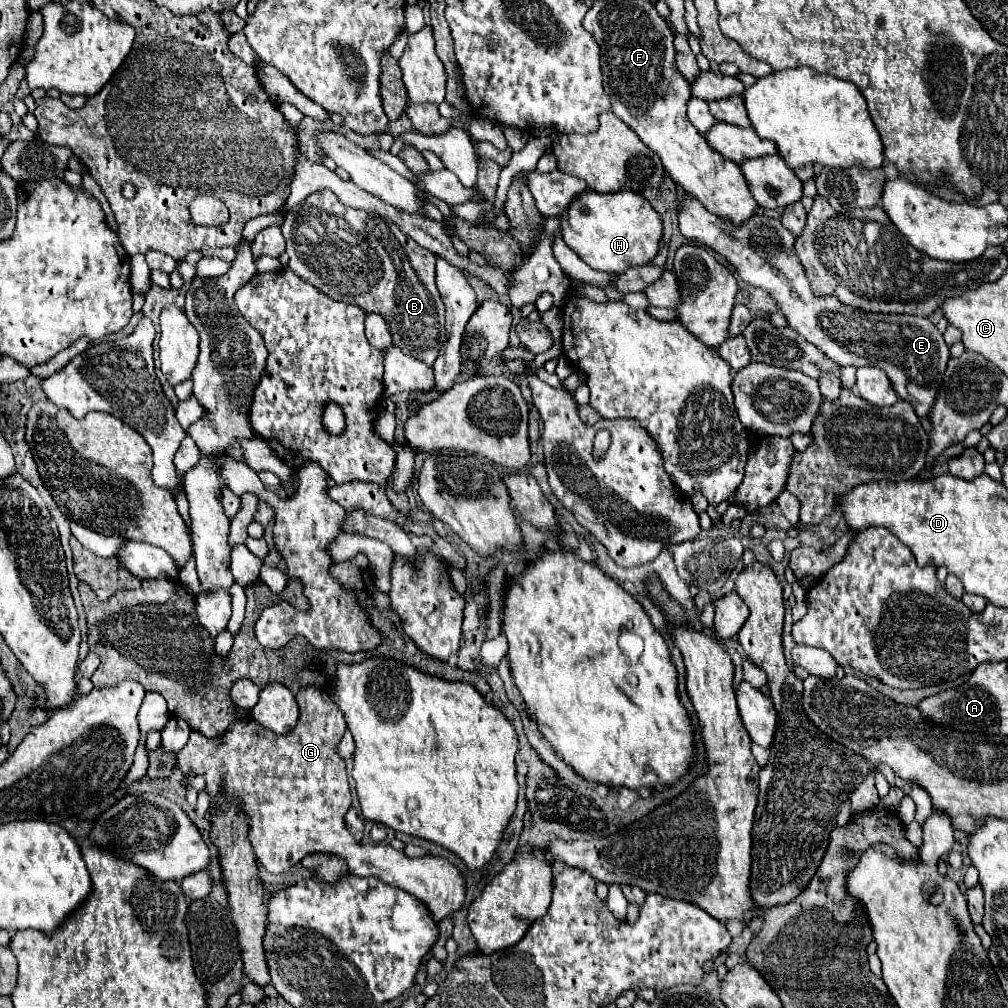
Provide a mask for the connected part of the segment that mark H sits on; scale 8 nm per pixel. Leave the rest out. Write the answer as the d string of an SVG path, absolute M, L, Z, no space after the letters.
M587 191L577 197L569 209L567 219L561 221L563 241L593 269L607 273L621 273L641 263L653 263L663 235L661 215L649 201L635 191L595 193Z

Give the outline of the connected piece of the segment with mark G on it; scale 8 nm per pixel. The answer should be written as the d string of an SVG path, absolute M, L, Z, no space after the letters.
M307 687L300 691L295 699L301 709L297 727L287 735L271 733L269 729L261 727L257 721L235 721L229 731L223 735L223 739L209 739L201 735L199 731L193 731L187 745L177 755L177 765L183 775L201 775L205 779L205 791L211 797L211 809L207 813L207 819L217 811L217 797L225 795L229 799L235 799L241 805L243 817L249 825L249 841L253 845L257 863L263 865L269 873L283 873L297 865L305 855L309 853L333 853L339 857L345 857L349 871L359 877L377 877L383 883L403 889L421 903L425 903L431 917L439 923L447 915L453 915L457 909L461 909L465 899L465 881L461 879L459 871L445 859L437 857L419 857L409 859L401 851L395 851L391 845L379 843L379 845L361 845L353 839L353 835L347 829L345 813L351 807L351 787L349 777L345 769L345 759L337 753L337 745L347 729L345 719L339 711L339 707L331 701L326 691L317 691L313 687Z

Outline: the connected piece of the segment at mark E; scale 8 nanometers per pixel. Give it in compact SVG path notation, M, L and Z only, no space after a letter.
M683 195L679 201L679 229L683 237L701 241L725 257L745 283L769 291L779 303L789 327L817 349L825 351L829 359L837 365L883 369L899 397L909 401L921 419L929 419L949 361L949 347L929 319L893 313L865 313L839 303L835 297L815 297L799 259L793 255L795 237L789 235L779 219L769 219L763 213L753 215L741 227L733 227L725 219L709 213L699 199Z

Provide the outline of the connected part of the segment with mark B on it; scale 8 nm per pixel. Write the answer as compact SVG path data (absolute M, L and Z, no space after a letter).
M331 191L311 193L305 201L293 207L293 211L289 211L281 229L287 241L289 267L293 273L335 301L347 299L347 303L357 303L367 313L375 311L383 315L391 331L393 345L425 365L433 365L447 335L445 305L435 287L435 255L431 251L425 251L425 247L409 239L409 235L405 235L395 223L389 223L389 219L345 207Z

